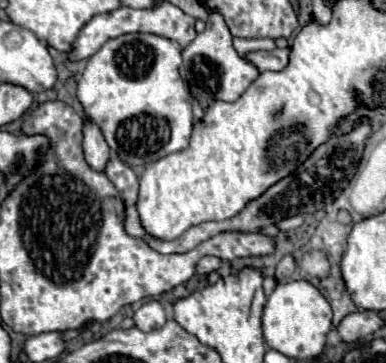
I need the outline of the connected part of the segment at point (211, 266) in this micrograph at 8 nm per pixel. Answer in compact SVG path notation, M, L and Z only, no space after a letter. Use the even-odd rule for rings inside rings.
M203 256L197 262L197 272L199 274L209 274L209 272L215 272L219 266L221 266L221 260L217 256Z

